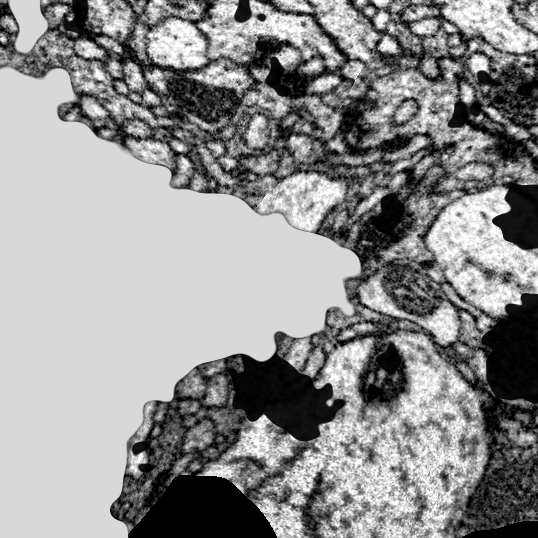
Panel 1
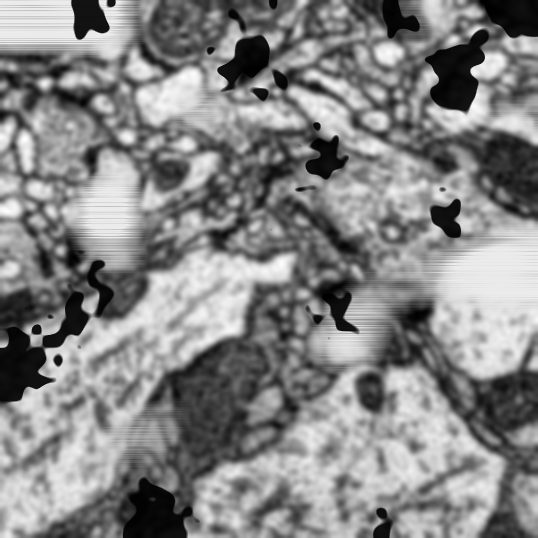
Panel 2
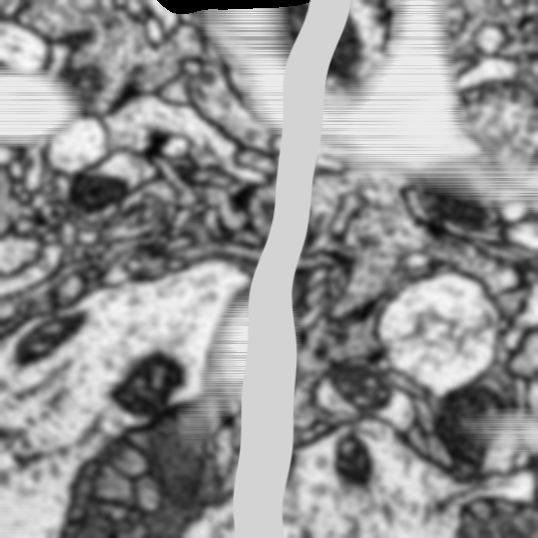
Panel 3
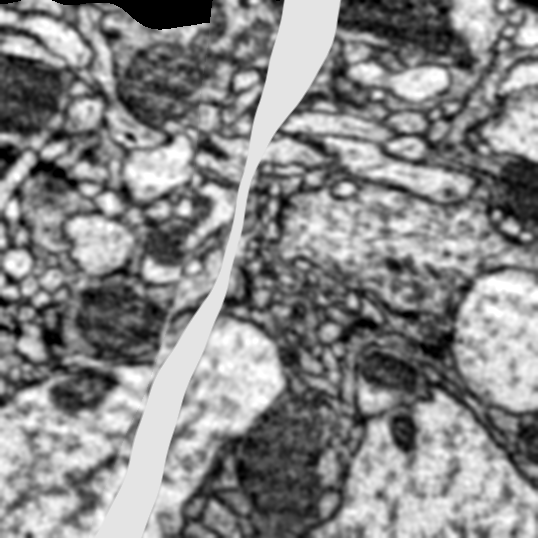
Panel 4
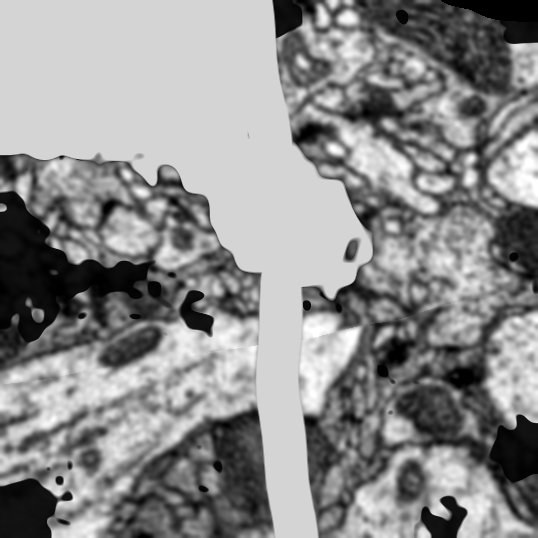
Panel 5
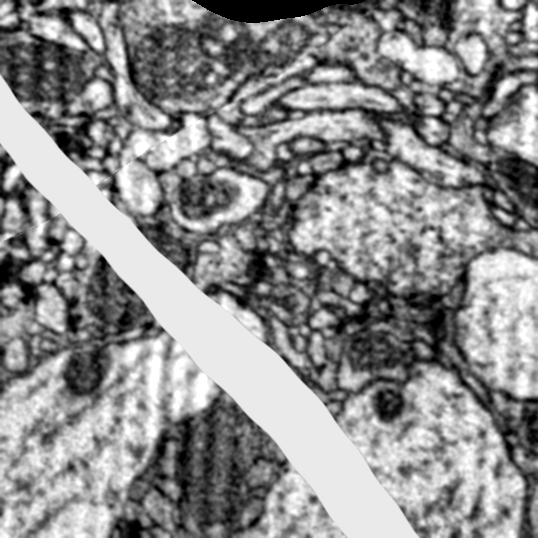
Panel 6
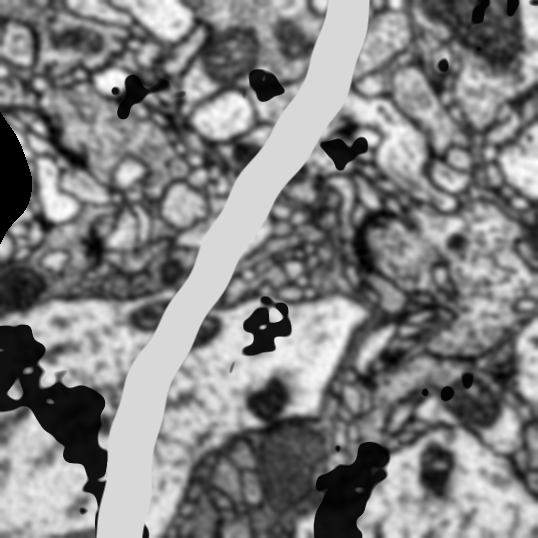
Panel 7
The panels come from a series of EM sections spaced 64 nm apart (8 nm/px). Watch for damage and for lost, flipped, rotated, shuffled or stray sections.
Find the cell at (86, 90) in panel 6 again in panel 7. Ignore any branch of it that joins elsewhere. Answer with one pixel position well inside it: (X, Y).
(179, 60)

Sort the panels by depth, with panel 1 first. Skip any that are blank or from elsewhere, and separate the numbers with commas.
1, 3, 7, 5, 2, 4, 6

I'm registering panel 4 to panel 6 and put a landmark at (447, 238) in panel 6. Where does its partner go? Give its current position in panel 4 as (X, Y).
(444, 256)

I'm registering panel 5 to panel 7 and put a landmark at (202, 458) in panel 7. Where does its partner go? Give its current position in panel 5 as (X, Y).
(154, 457)

